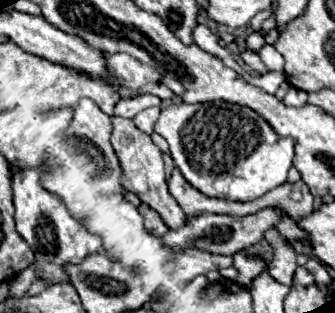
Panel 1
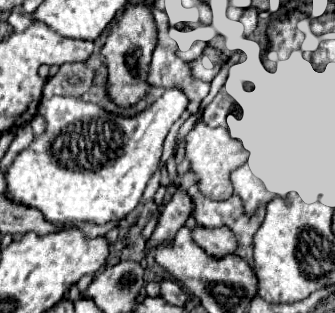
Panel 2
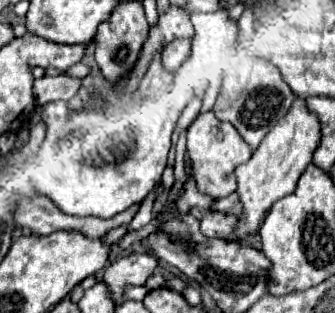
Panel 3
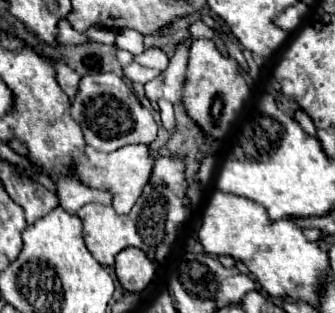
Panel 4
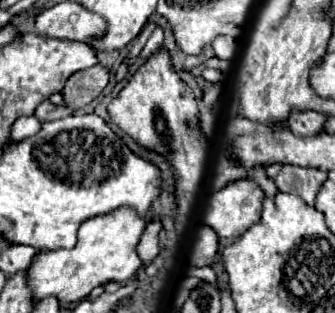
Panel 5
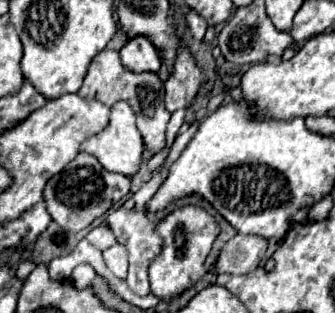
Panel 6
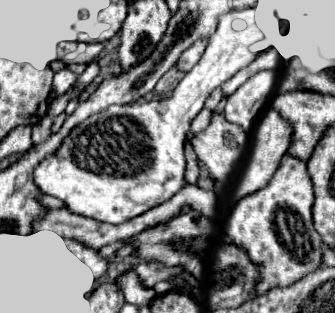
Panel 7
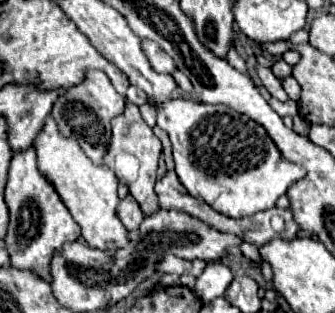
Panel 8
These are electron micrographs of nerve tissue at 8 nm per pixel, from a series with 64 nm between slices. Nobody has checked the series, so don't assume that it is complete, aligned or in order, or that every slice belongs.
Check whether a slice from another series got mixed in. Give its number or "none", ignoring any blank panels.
none

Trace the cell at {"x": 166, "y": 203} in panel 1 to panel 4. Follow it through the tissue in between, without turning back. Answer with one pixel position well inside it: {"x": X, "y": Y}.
{"x": 125, "y": 172}

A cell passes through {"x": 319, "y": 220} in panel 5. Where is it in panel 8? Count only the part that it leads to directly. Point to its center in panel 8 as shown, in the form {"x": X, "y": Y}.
{"x": 39, "y": 223}

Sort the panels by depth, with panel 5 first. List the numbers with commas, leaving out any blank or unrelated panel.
5, 4, 6, 2, 3, 7, 8, 1

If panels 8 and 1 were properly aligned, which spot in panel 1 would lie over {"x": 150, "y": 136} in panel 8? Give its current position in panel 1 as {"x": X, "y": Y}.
{"x": 150, "y": 147}

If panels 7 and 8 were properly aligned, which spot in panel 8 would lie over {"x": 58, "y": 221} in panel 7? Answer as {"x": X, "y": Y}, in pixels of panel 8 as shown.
{"x": 288, "y": 219}

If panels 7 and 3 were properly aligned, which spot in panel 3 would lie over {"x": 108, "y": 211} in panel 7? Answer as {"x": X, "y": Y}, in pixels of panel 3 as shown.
{"x": 99, "y": 203}

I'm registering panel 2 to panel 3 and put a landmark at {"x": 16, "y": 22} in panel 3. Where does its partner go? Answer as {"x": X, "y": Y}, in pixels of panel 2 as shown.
{"x": 23, "y": 17}

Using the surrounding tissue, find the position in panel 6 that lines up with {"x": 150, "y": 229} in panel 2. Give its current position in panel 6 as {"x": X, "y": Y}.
{"x": 201, "y": 90}

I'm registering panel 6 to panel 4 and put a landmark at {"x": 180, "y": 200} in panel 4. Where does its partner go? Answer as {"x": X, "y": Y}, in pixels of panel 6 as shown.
{"x": 171, "y": 125}

